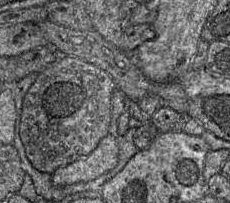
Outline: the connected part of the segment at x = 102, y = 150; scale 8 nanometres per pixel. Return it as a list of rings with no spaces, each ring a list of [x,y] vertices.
[[[107,134],[90,154],[54,171],[51,174],[52,184],[63,187],[92,181],[111,171],[118,163],[118,155],[115,138]]]

